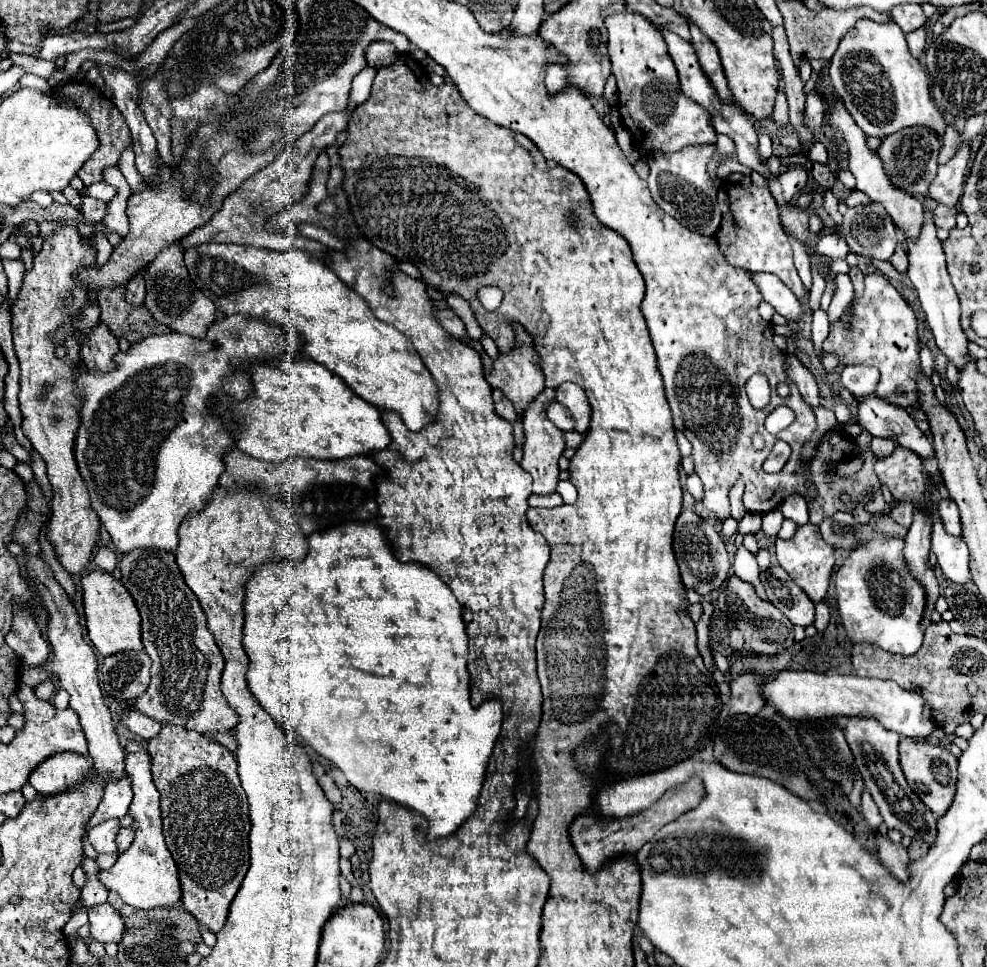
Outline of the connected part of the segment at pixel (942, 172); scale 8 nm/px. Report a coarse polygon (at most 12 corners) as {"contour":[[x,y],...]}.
{"contour":[[961,143],[939,165],[929,197],[955,207],[963,193],[971,147]]}

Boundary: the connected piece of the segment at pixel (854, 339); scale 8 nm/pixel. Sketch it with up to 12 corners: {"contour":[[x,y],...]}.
{"contour":[[881,273],[865,275],[851,327],[831,325],[823,353],[881,371],[917,401],[919,337],[909,303]]}

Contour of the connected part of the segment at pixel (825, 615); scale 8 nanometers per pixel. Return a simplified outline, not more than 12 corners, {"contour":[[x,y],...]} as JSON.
{"contour":[[821,601],[815,605],[817,631],[829,623],[829,607]]}

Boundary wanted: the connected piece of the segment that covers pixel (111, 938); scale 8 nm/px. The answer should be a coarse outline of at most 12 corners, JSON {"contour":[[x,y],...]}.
{"contour":[[109,903],[87,909],[91,935],[99,943],[119,943],[123,915]]}

